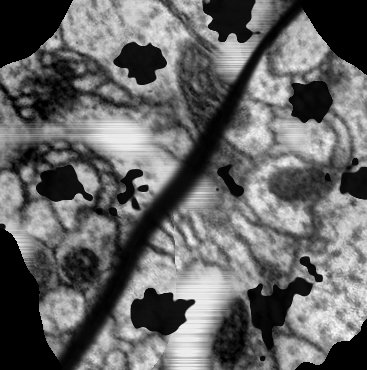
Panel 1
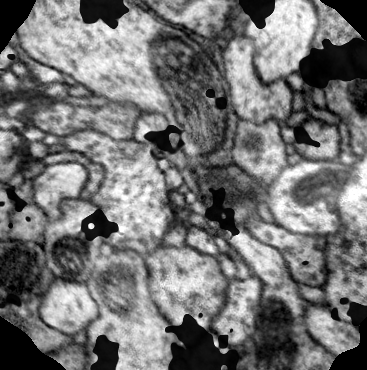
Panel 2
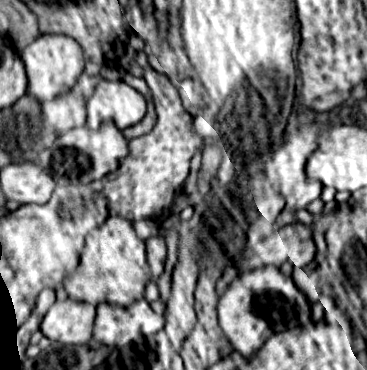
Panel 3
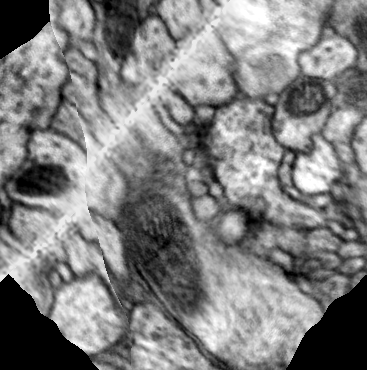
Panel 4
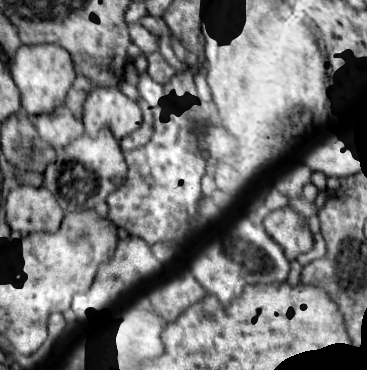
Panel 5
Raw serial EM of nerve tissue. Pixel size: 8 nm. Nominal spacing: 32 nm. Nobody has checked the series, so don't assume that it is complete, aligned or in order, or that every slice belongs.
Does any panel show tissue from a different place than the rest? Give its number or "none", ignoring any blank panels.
none

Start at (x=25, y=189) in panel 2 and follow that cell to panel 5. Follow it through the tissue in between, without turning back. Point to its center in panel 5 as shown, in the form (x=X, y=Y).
(x=75, y=101)

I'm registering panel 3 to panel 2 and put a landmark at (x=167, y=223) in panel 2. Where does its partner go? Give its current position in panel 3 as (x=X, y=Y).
(x=150, y=213)

